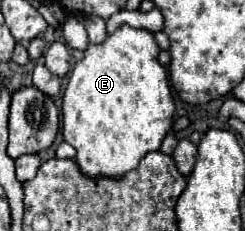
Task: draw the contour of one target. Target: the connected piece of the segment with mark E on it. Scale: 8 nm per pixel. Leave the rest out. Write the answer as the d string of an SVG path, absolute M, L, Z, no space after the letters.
M129 25L117 27L99 45L89 43L85 55L71 71L63 95L63 139L77 149L75 161L89 177L121 177L135 169L149 151L161 147L163 137L169 133L175 115L175 101L167 77L167 69L159 63L159 45L151 31L133 29Z

